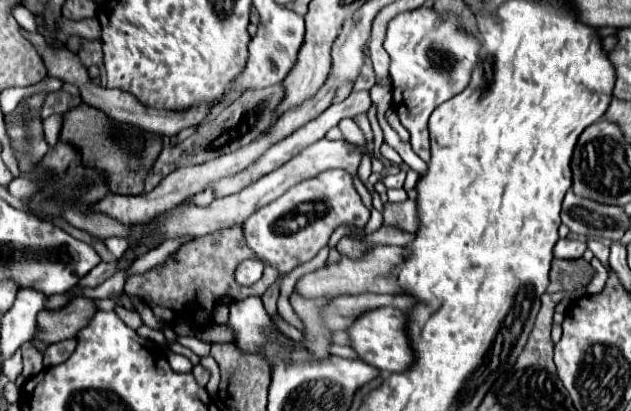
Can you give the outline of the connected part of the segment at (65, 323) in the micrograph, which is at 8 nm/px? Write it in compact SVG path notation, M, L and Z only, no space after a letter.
M78 296L62 310L42 310L38 312L38 340L46 344L54 344L66 338L74 338L78 330L82 330L92 316L98 312L92 298Z

